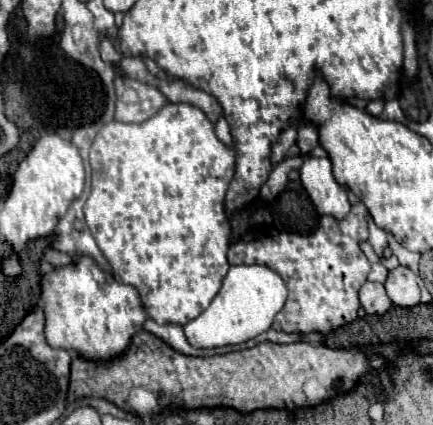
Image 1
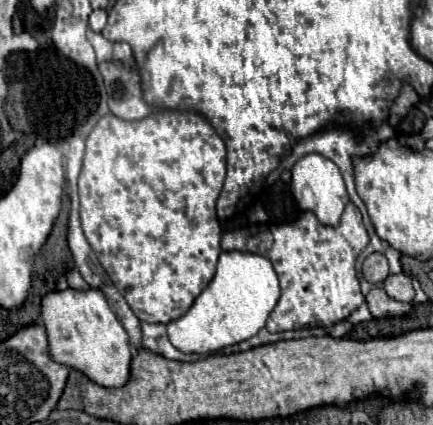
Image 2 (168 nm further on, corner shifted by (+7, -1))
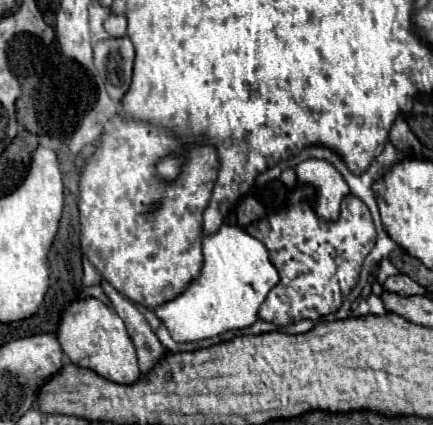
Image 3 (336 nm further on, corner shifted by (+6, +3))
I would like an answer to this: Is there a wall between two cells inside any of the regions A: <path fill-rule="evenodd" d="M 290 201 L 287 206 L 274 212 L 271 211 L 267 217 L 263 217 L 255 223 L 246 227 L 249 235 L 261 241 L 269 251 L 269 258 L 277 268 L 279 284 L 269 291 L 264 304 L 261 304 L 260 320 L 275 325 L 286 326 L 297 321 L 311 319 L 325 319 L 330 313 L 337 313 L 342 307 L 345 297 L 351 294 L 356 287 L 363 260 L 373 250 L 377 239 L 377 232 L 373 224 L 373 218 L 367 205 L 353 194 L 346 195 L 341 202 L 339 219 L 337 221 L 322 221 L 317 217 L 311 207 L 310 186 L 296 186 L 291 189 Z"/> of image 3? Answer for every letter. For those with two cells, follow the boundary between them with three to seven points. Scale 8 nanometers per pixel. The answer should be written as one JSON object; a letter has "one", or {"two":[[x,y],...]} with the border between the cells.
{"A":"one"}

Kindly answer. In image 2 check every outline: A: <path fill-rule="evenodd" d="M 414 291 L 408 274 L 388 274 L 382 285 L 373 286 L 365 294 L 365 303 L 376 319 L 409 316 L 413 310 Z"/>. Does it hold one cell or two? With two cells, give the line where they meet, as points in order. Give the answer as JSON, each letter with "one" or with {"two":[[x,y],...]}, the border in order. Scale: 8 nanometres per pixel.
{"A":{"two":[[382,285],[383,290],[393,298],[411,303]]}}

